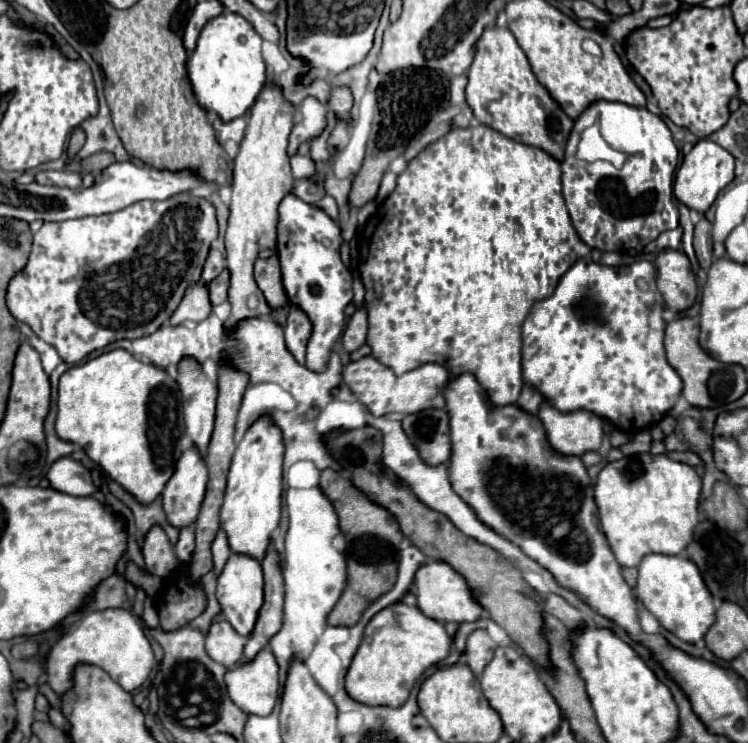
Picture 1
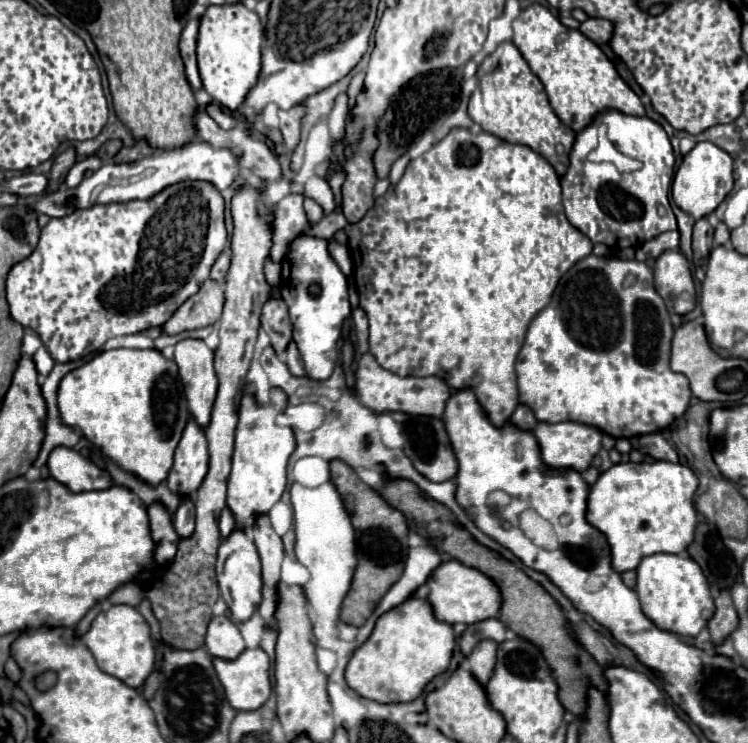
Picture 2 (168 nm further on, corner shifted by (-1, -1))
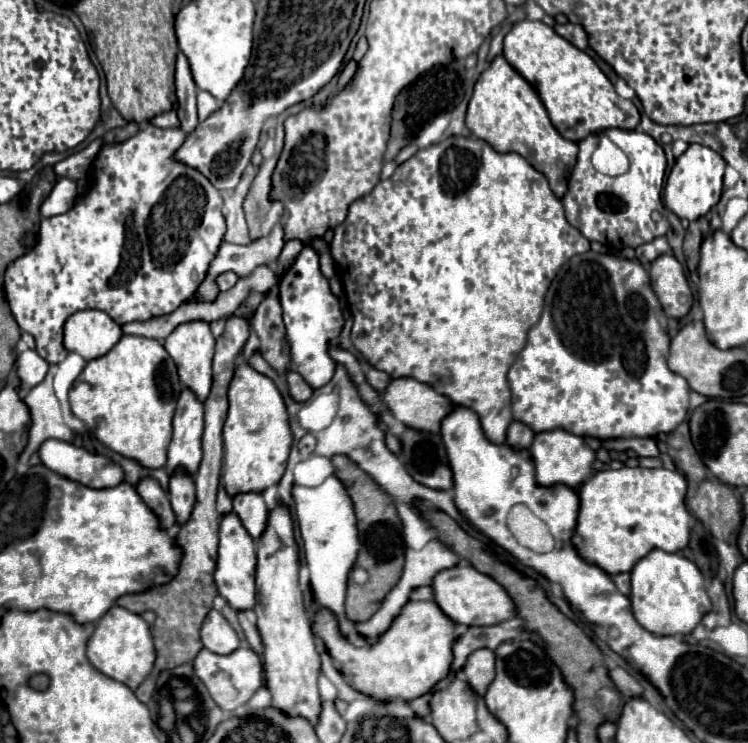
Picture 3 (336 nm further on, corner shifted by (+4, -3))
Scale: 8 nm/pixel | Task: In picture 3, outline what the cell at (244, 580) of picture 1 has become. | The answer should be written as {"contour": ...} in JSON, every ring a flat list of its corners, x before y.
{"contour":[[231,512,223,516,219,528,219,556,215,568,215,584,219,594,229,602,235,612,251,610,255,606,255,568,257,568,257,554,253,546,253,538,245,532,241,520]]}

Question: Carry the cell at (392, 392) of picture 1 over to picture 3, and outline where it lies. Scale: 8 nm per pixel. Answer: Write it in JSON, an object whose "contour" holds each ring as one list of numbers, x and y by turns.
{"contour":[[397,378,383,390,383,400,393,416,411,428,439,432,441,420,453,410,453,402,415,378]]}

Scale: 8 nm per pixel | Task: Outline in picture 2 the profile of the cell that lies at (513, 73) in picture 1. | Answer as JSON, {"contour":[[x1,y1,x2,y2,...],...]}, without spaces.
{"contour":[[502,42,496,52,486,56,478,66,476,78,478,84,468,104,470,118,488,134,494,134,510,144,532,148,554,166,558,176,564,176,570,164,570,150,576,134,572,128,558,120,558,116,550,108,542,82,530,70,518,48,512,42]]}

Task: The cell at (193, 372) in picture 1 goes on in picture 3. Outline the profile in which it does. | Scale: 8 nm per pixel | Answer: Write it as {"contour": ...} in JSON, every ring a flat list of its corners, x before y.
{"contour":[[189,322,189,324,181,324,177,326,163,342,165,350,169,352,169,356,173,358,173,362,177,364,179,370,179,380,183,384,183,388,191,390,199,402,205,402,211,390,211,360,213,360,213,348,215,348,215,338,209,330,209,324,205,322]]}

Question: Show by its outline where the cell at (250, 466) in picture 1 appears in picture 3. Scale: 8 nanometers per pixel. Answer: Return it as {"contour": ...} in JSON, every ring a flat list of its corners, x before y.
{"contour":[[249,364,237,366,229,386,229,414,223,428,223,442,225,474,221,482,231,498,247,492,263,492,279,484,293,442,287,408,273,380,255,372]]}

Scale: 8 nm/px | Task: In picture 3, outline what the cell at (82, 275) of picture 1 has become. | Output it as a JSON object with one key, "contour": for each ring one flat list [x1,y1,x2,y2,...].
{"contour":[[183,52,177,54,175,88,181,128,157,128,147,124,129,140,103,146,89,170,93,188,89,188,69,212,45,218,35,248,9,264,5,272,5,296,11,312,19,328,35,338,37,354,49,364,59,364,67,358,69,350,63,346,63,326,67,318,79,310,101,310,119,326,147,322,177,310,197,292,223,242,225,218,221,214,223,198,219,190,213,188,201,172,171,158,185,136,197,126,197,86]]}

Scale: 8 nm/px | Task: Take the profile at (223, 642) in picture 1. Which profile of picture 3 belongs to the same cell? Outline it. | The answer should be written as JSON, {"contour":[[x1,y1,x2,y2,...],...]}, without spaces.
{"contour":[[211,610,201,628,201,642,215,654,231,654,239,648,239,638,231,624,217,612]]}

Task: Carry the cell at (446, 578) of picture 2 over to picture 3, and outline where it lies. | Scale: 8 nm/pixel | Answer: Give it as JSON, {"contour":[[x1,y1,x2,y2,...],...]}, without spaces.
{"contour":[[453,566,435,574,431,582,435,602,455,624,465,626,493,626,503,620,511,620,515,616,513,600,509,594,489,576,477,572,473,566]]}

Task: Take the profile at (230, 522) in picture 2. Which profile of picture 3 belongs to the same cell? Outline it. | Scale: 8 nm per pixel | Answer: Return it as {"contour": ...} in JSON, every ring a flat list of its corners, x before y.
{"contour":[[219,488,219,494,217,494,217,512,219,512,221,516,231,514,231,510,233,510,231,504,233,504,233,502,231,502,231,496,227,496,227,492,225,492,223,488]]}

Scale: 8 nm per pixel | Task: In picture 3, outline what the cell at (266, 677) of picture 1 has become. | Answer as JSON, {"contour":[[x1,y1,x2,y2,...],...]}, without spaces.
{"contour":[[203,648,193,660,193,668,197,676,203,680,203,684,209,688,213,700,217,700,217,706,225,712,233,712,235,708,247,704,263,684,263,664,251,648,237,648,227,656,219,656]]}

